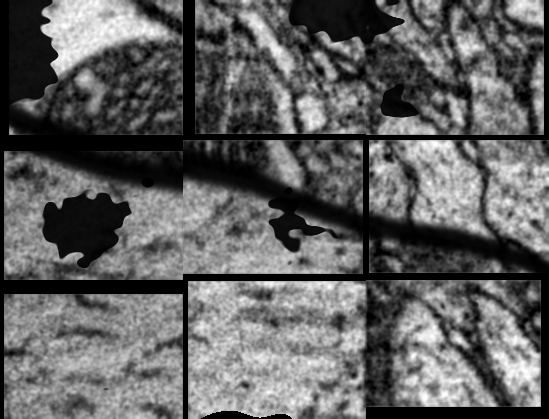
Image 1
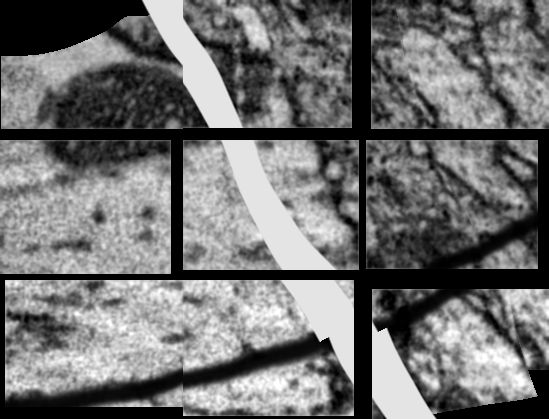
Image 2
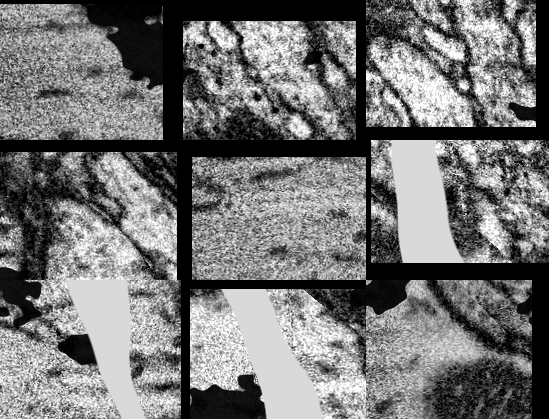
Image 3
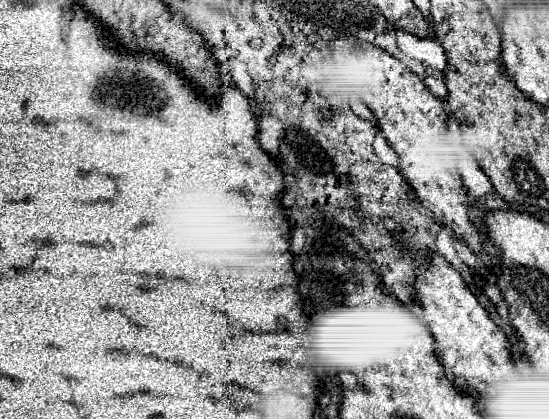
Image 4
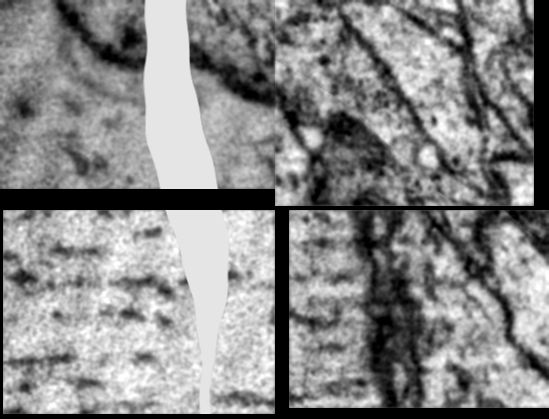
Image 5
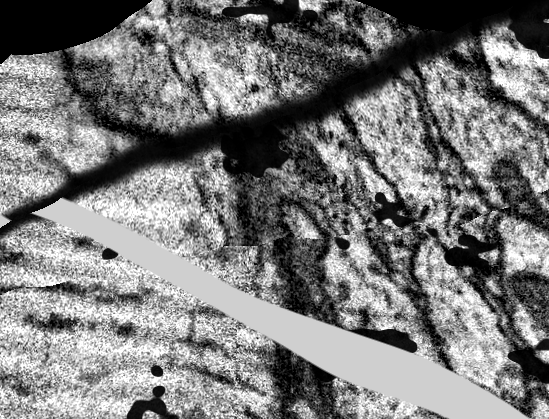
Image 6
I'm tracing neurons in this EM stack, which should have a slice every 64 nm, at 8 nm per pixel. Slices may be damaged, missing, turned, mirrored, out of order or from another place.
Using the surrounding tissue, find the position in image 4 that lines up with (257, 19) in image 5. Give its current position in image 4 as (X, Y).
(232, 62)

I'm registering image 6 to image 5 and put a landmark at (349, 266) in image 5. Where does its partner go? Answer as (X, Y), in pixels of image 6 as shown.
(286, 280)

